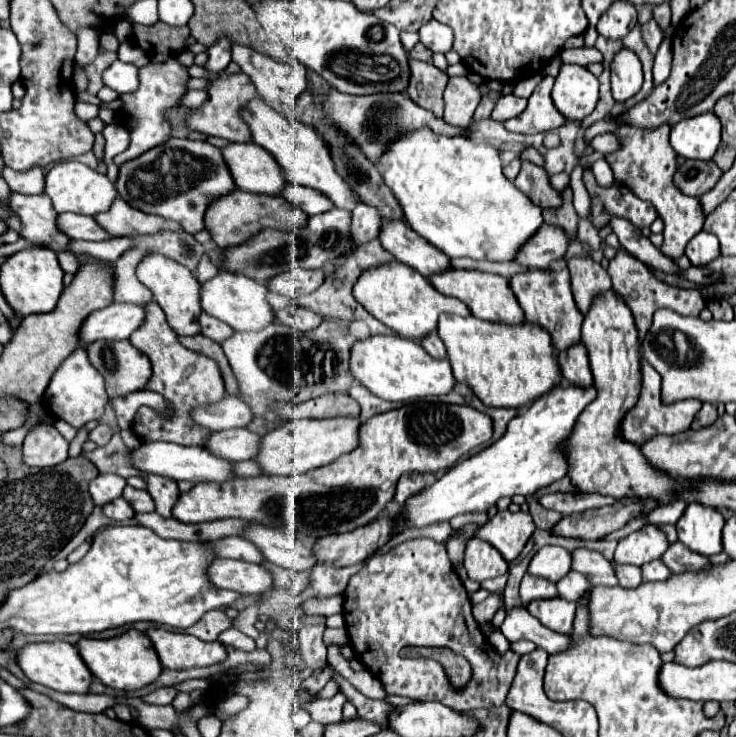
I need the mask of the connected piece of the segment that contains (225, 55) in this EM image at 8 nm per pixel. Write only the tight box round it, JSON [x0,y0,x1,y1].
[204,40,230,74]

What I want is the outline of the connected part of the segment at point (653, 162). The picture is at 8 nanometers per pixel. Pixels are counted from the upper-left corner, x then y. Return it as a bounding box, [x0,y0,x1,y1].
[606,126,704,260]

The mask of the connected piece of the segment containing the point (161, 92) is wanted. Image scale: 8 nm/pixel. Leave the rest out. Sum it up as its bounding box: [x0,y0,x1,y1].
[114,58,188,166]

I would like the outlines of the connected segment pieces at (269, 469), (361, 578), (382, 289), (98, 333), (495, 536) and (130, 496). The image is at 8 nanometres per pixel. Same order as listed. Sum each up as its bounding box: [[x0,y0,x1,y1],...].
[[254,416,362,476],[344,538,520,712],[352,262,468,340],[80,302,144,344],[478,510,534,562],[122,486,154,512]]

